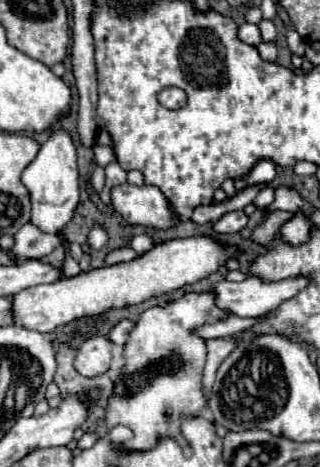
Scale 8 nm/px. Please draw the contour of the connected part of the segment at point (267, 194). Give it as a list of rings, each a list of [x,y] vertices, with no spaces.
[[[263,188],[263,190],[259,190],[259,194],[255,196],[255,200],[253,200],[253,206],[257,206],[257,208],[265,208],[265,206],[269,206],[271,202],[273,202],[273,188]]]

